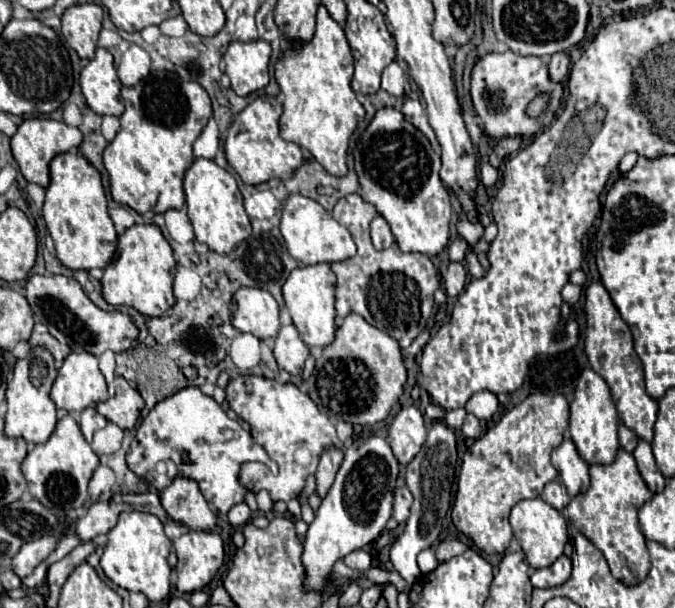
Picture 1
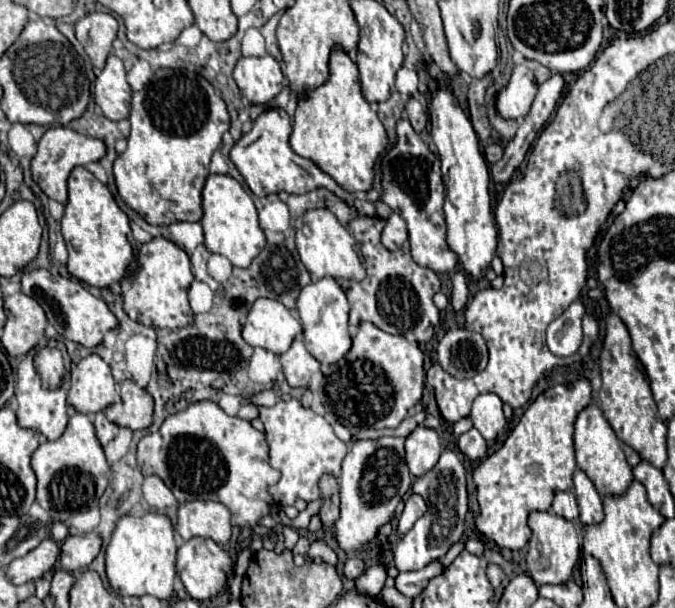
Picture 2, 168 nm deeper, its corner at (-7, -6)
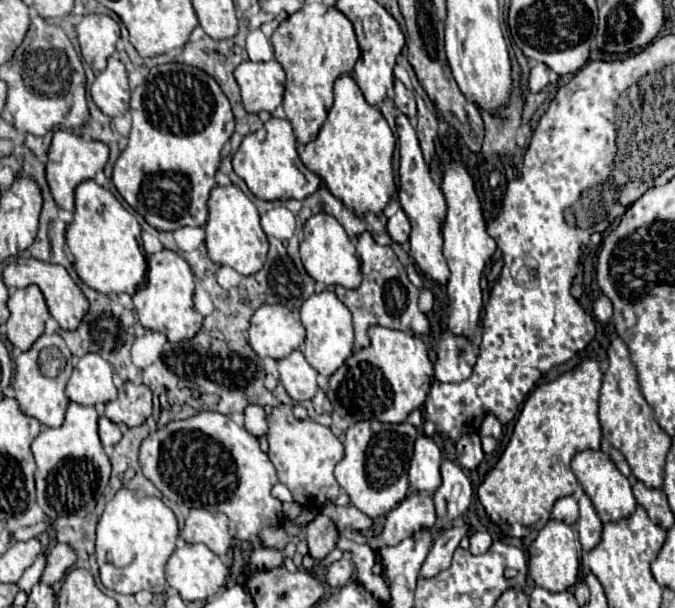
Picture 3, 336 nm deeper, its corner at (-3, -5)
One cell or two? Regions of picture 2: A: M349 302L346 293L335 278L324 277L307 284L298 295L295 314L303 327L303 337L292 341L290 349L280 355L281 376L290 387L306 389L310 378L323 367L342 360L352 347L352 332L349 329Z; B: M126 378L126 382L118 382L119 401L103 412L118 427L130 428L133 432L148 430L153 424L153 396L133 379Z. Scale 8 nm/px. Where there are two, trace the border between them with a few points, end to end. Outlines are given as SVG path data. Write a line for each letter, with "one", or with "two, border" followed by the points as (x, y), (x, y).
A: two, border (303, 337), (303, 344), (307, 351), (323, 366)
B: one

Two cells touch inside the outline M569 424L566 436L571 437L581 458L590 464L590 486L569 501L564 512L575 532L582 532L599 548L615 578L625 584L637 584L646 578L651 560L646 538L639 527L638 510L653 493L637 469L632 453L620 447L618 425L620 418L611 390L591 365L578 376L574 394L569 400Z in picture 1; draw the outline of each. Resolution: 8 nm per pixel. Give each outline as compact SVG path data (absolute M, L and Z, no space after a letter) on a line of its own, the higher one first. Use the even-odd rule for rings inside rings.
M586 365L578 376L574 394L569 400L569 424L566 436L571 437L581 458L587 464L611 464L620 447L618 425L620 418L611 390L591 365Z
M619 447L611 464L590 464L590 486L586 492L577 494L569 501L564 512L575 532L582 532L599 548L615 578L625 584L637 584L646 578L651 560L646 538L639 527L638 510L653 493L637 469L632 453Z

